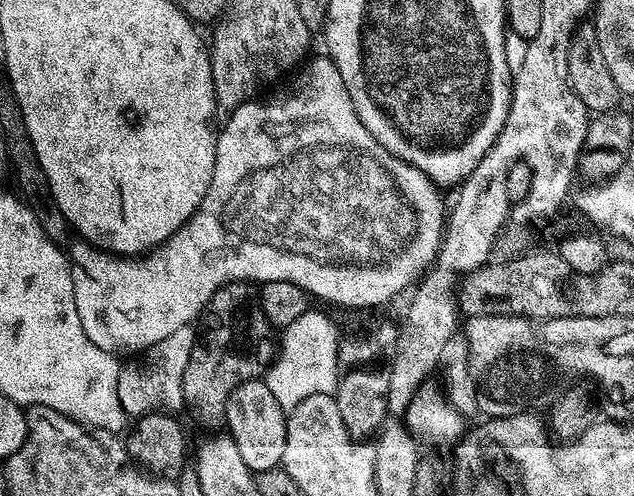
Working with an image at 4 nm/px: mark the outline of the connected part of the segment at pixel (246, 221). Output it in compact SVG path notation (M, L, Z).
M327 55L317 57L308 62L309 70L301 81L301 86L294 93L289 93L285 101L261 101L254 99L245 101L228 114L225 126L220 126L215 147L215 167L213 178L207 187L207 195L203 195L203 203L191 215L191 219L175 235L168 237L144 259L118 259L114 254L97 249L84 239L74 240L71 261L85 278L74 280L75 307L79 311L79 323L83 323L83 331L87 331L87 339L95 343L95 347L103 347L103 351L114 355L140 355L146 349L155 347L155 343L163 343L167 335L175 335L175 331L192 326L192 321L202 316L209 300L223 286L232 281L264 283L282 281L295 283L303 287L310 298L330 301L333 305L342 305L345 309L373 309L376 305L385 305L393 301L401 292L412 290L414 286L433 268L437 254L443 244L443 234L447 224L447 205L441 202L438 186L434 185L423 171L419 171L411 163L391 155L383 143L377 141L371 131L363 125L363 119L355 111L355 103L351 103L351 95L347 91L347 83L343 83L343 75L339 75L339 67Z

